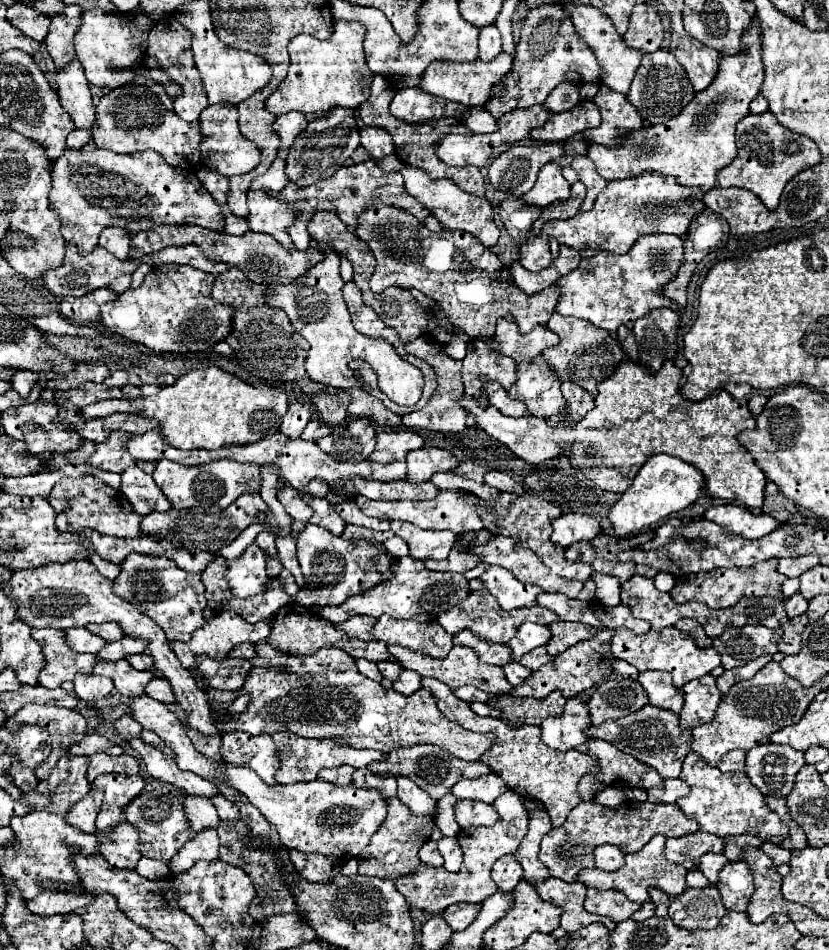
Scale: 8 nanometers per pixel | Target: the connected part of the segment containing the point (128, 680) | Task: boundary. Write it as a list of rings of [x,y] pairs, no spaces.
[[[97,659],[93,673],[113,679],[115,689],[125,697],[141,697],[145,693],[145,685],[153,679],[151,671],[137,671],[127,663],[127,659],[115,663]]]

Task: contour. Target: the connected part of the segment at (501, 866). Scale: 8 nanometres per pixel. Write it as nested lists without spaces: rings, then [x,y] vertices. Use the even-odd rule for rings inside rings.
[[[505,855],[505,857],[495,861],[495,865],[491,869],[491,879],[497,883],[499,891],[509,893],[523,879],[523,869],[513,859],[513,855]]]

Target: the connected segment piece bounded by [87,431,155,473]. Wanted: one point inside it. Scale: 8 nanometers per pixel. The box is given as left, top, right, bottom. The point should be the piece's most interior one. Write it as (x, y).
(110, 456)

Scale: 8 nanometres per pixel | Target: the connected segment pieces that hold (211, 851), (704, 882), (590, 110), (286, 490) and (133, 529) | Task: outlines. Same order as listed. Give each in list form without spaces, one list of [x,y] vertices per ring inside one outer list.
[[[207,827],[207,831],[199,831],[191,841],[187,841],[179,849],[175,859],[169,861],[169,869],[171,873],[179,873],[193,867],[199,859],[213,861],[217,857],[219,857],[219,837],[217,831],[211,831],[211,827]]]
[[[694,869],[688,871],[686,875],[686,883],[691,888],[703,888],[709,884],[707,878],[699,871],[699,869]]]
[[[581,101],[571,111],[551,115],[551,119],[547,119],[543,127],[531,131],[531,137],[539,143],[551,143],[551,141],[561,143],[585,129],[599,127],[599,123],[601,123],[601,115],[597,105],[593,101]]]
[[[289,485],[283,487],[283,489],[279,489],[277,499],[281,501],[281,505],[285,507],[285,511],[287,511],[293,519],[299,519],[299,521],[305,521],[305,523],[307,523],[309,517],[313,515],[313,509],[303,501],[301,493],[295,491],[295,489],[291,489]]]
[[[85,475],[79,479],[61,479],[53,487],[49,495],[49,503],[53,505],[57,513],[55,523],[59,531],[79,531],[83,527],[91,527],[99,533],[113,535],[113,537],[141,537],[143,535],[143,529],[139,527],[143,517],[135,515],[135,509],[131,507],[131,503],[127,503],[127,499],[123,499],[121,491],[111,489],[99,477]]]

